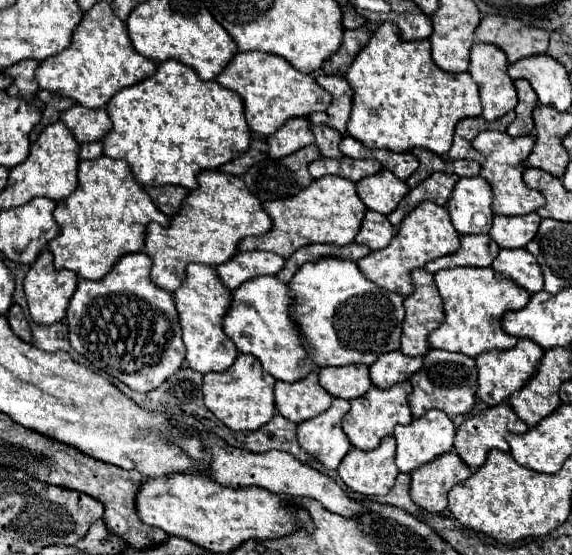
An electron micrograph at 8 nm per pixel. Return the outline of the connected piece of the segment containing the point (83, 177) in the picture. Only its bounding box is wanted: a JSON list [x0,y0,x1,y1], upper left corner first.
[49,156,169,280]

